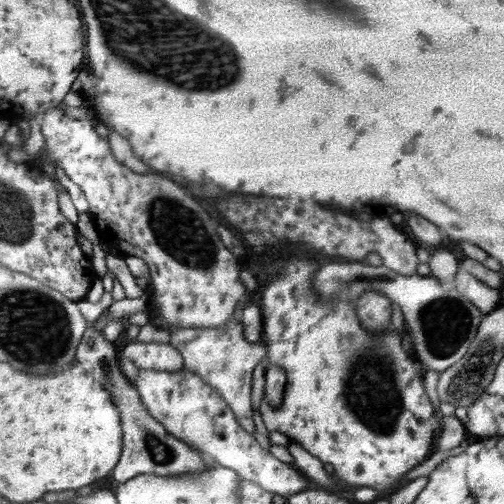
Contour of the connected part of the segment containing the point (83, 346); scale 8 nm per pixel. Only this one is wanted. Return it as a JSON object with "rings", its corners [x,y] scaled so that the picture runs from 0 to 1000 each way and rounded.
{"rings":[[[181,643],[171,653],[171,661],[163,665],[163,677],[151,692],[151,714],[159,718],[167,738],[179,738],[222,782],[220,790],[238,823],[244,881],[238,913],[222,931],[222,948],[230,956],[244,958],[274,942],[375,942],[419,927],[421,913],[329,857],[321,841],[290,813],[270,768],[242,742],[238,722],[234,722],[234,706],[226,683],[210,675],[202,659],[188,655]]]}

